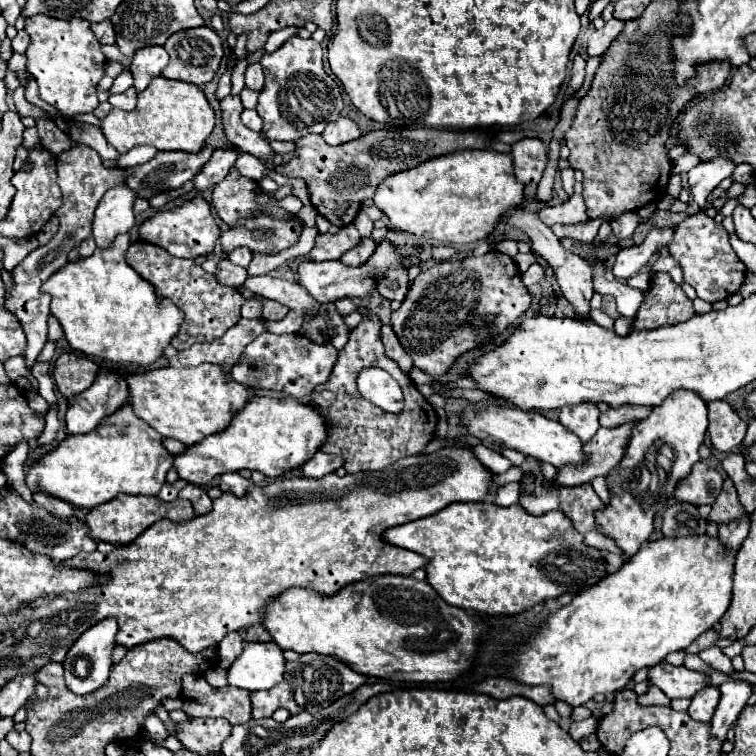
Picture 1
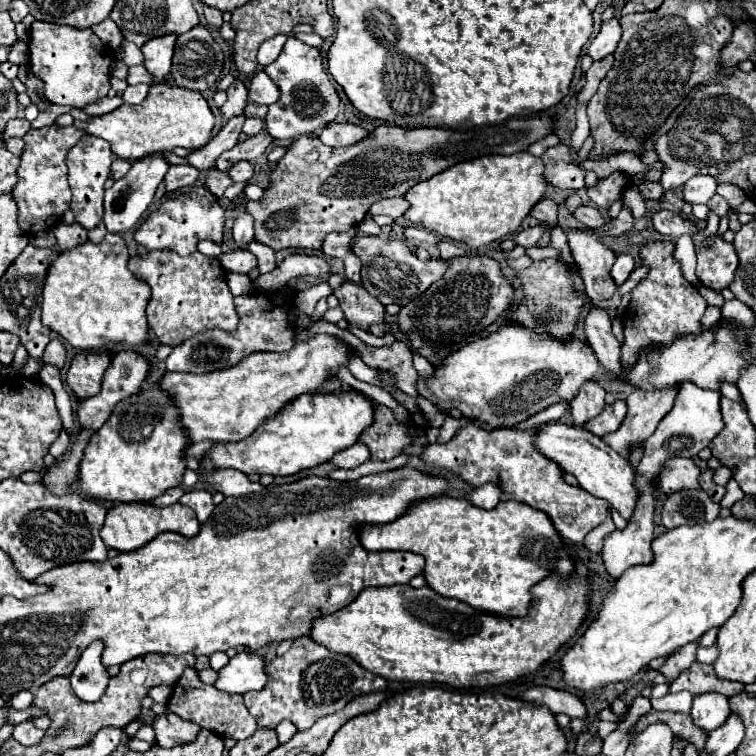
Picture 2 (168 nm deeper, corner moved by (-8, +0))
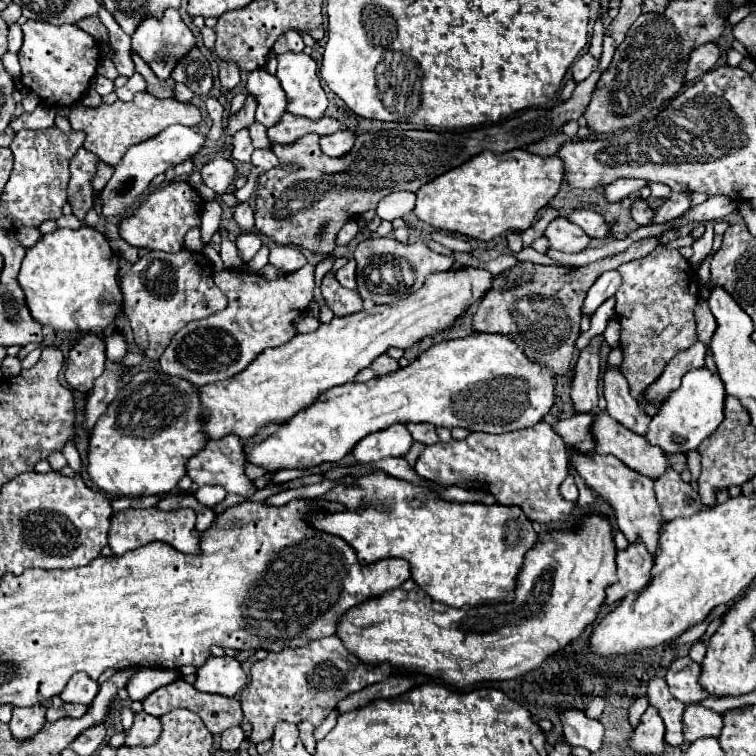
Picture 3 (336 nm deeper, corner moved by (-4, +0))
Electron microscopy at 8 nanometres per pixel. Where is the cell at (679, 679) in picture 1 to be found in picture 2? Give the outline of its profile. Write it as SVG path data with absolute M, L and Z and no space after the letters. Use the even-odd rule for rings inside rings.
M695 662L691 668L681 672L677 680L673 680L669 684L669 690L671 692L689 690L693 696L705 694L705 692L719 692L719 694L731 698L743 690L743 684L733 682L733 680L719 680L719 676L715 676L713 666Z

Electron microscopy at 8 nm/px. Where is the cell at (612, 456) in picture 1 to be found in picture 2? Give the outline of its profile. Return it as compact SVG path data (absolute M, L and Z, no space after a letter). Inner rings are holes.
M667 388L661 392L643 392L633 390L627 398L627 418L613 434L603 436L603 442L617 450L623 458L629 458L629 452L643 444L657 428L661 418L669 412L677 396L677 390Z

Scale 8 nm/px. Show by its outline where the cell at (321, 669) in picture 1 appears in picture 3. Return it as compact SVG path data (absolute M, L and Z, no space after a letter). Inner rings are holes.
M337 636L313 640L303 648L285 648L281 652L267 654L265 660L255 662L249 668L249 682L241 692L241 706L245 718L253 724L251 740L263 742L273 736L273 728L279 720L299 724L303 720L319 726L339 700L353 692L359 692L375 682L391 676L391 664L365 664L355 658Z

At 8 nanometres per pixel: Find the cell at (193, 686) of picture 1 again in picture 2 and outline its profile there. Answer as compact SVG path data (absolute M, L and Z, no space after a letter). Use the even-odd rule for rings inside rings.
M187 668L179 682L173 686L173 696L167 704L169 712L175 712L183 720L195 722L201 728L213 730L223 738L233 738L233 740L245 740L251 736L251 732L257 730L255 718L247 712L247 706L243 704L241 694L229 694L223 690L217 690L215 686L203 684L199 678L199 672L195 668Z

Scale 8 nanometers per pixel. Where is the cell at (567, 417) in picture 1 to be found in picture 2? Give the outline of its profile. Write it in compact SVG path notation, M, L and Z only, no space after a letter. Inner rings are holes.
M587 382L579 390L579 394L571 400L571 414L573 414L573 426L583 428L589 420L601 414L605 408L605 390L599 384Z

